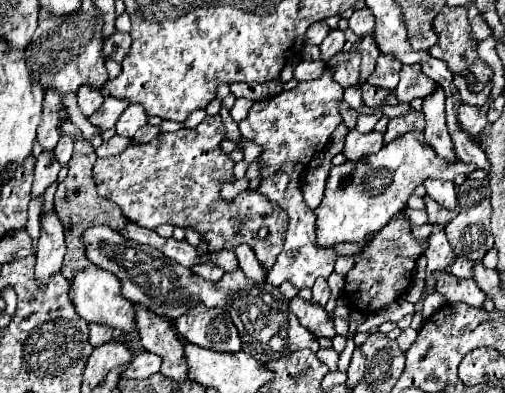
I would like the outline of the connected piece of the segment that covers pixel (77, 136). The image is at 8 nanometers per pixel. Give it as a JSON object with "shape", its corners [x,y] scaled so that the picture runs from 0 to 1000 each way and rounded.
{"shape":[[[129,308],[129,318],[121,318],[121,338],[125,344],[137,344],[145,359],[149,359],[149,379],[145,379],[145,399],[137,410],[137,440],[133,440],[133,455],[113,476],[109,486],[109,537],[117,547],[117,562],[121,573],[129,578],[129,613],[133,613],[133,644],[129,644],[129,664],[125,664],[125,684],[121,684],[121,700],[133,705],[133,715],[145,715],[149,695],[156,695],[160,684],[172,684],[172,679],[188,679],[172,654],[168,654],[168,623],[160,613],[164,593],[172,578],[184,578],[184,573],[196,573],[196,567],[208,567],[216,573],[224,588],[232,593],[244,593],[248,573],[255,567],[255,557],[240,542],[240,532],[216,511],[216,506],[204,506],[192,496],[192,481],[188,481],[188,461],[180,450],[180,430],[184,430],[184,415],[192,405],[188,394],[188,379],[180,374],[180,364],[164,349],[164,338],[152,328],[152,318],[145,318],[141,308]]]}

